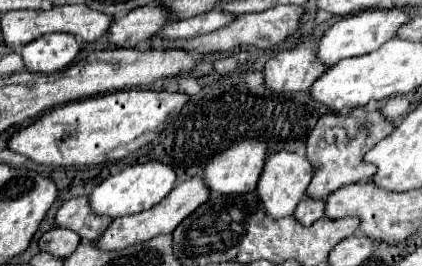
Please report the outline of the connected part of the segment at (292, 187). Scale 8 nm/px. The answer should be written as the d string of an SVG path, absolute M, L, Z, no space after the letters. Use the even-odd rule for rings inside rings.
M278 151L270 155L264 165L264 173L260 175L260 185L258 185L258 195L268 215L276 219L292 215L300 199L306 195L306 187L310 185L312 177L314 177L314 167L306 159L306 155L298 155L292 151Z

